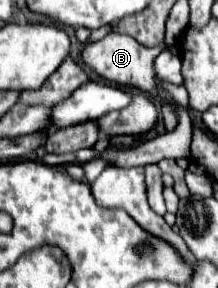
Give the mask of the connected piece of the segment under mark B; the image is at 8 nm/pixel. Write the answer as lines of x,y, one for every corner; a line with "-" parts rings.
110,33
104,39
90,43
84,47
82,51
82,63
88,65
92,71
96,71
100,77
116,83
116,85
128,85
128,87
136,87
148,95
154,97
154,101
160,105
162,117
164,117
164,127
166,131
172,131
178,125
178,115
174,113
174,109
170,109
170,105
162,105
162,97
158,97
158,89
154,89
154,59
156,55
165,49
164,42
160,45
148,48
140,45
134,37
128,35
120,35
120,33

